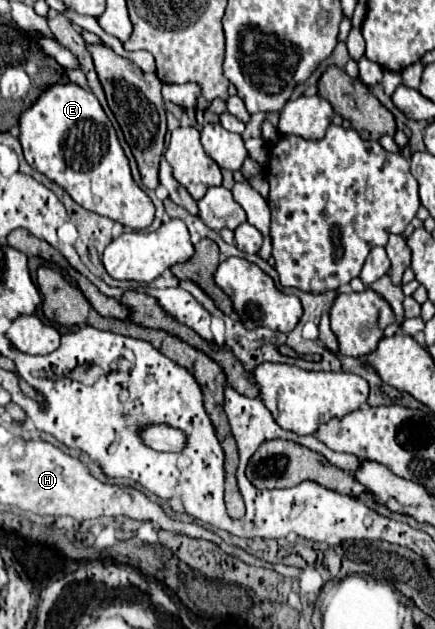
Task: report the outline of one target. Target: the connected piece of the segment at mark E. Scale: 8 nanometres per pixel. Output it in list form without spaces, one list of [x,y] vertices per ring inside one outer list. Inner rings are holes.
[[[55,84],[21,114],[19,126],[19,140],[29,166],[59,184],[77,204],[133,230],[151,226],[155,206],[133,182],[117,132],[91,90],[77,84]]]

